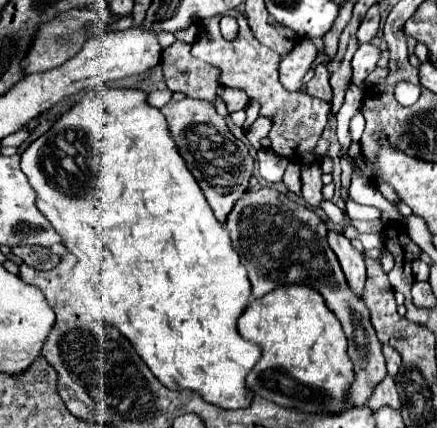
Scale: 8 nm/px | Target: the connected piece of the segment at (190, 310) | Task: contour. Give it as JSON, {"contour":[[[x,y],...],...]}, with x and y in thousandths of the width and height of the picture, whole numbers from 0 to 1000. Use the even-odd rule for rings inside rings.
{"contour":[[[249,208],[227,213],[213,222],[195,222],[167,255],[158,255],[103,315],[94,315],[85,329],[76,329],[62,353],[48,362],[48,395],[66,414],[71,437],[85,446],[85,484],[108,507],[108,516],[126,530],[126,540],[140,549],[144,572],[153,589],[144,600],[158,607],[176,607],[172,624],[158,629],[153,657],[144,657],[144,703],[153,699],[162,713],[190,722],[204,731],[222,755],[254,755],[263,759],[309,811],[314,829],[341,853],[341,862],[355,871],[355,881],[396,914],[432,909],[455,918],[474,942],[487,942],[506,956],[561,956],[574,946],[574,914],[561,895],[561,876],[584,857],[588,839],[597,839],[597,811],[584,801],[561,797],[542,778],[542,745],[556,731],[561,713],[570,708],[574,689],[574,661],[565,647],[561,624],[551,619],[551,605],[542,586],[529,572],[524,540],[515,526],[497,516],[487,502],[478,474],[469,474],[469,460],[460,456],[451,423],[423,390],[423,376],[410,367],[405,343],[396,339],[396,325],[387,325],[387,301],[378,287],[378,273],[364,255],[336,245],[336,217],[309,213],[309,208]],[[185,320],[204,329],[204,353],[185,348]],[[204,371],[227,371],[222,390],[204,381]]]}

